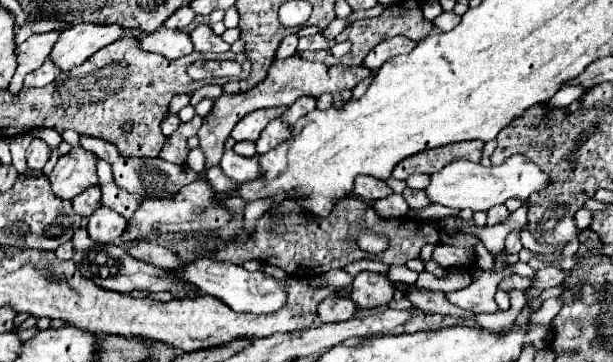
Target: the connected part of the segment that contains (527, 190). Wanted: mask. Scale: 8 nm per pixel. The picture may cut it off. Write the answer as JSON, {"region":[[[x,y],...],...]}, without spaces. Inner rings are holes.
{"region":[[[519,154],[507,158],[501,166],[483,166],[469,160],[455,160],[447,164],[441,172],[435,172],[431,176],[431,184],[427,186],[427,196],[437,204],[457,210],[471,208],[475,212],[475,210],[489,210],[491,206],[497,204],[505,204],[511,198],[527,202],[531,194],[541,192],[543,188],[547,188],[549,182],[551,180],[547,172],[543,172],[537,164],[533,164],[531,160]]]}

